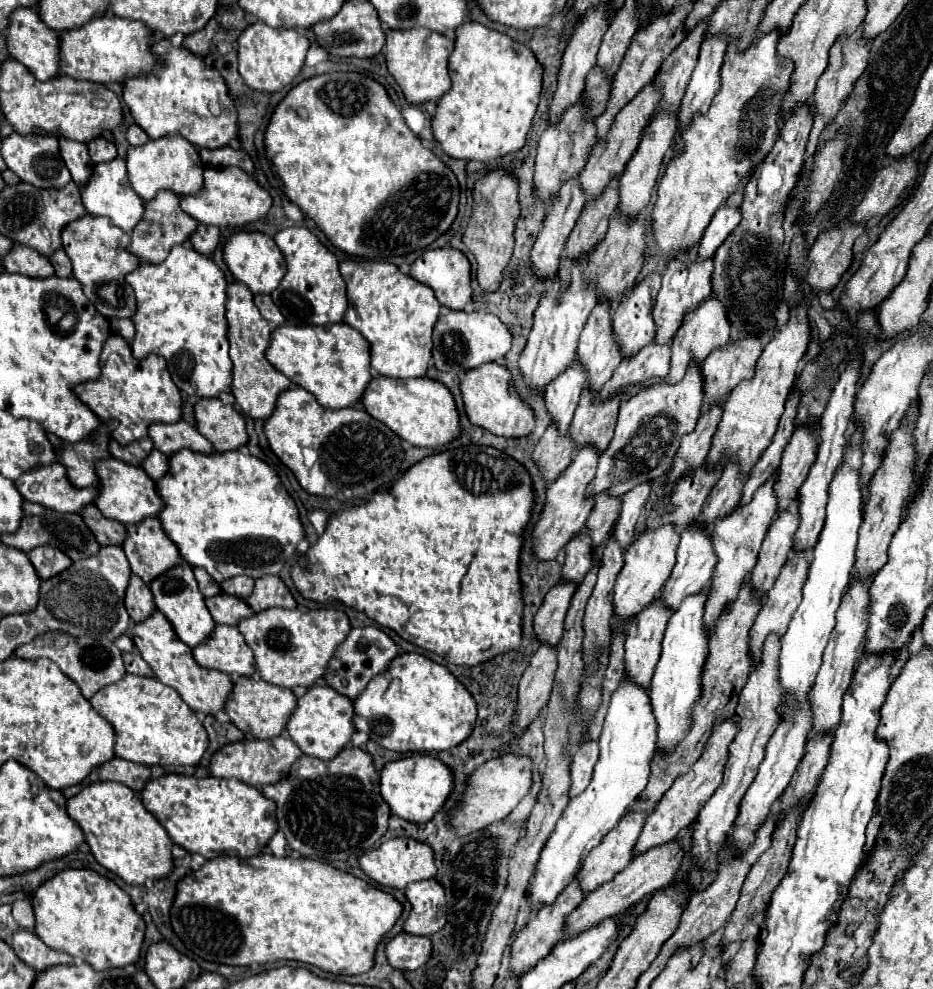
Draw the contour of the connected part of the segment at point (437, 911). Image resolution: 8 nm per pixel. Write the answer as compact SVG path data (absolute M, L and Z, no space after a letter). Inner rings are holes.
M430 878L406 888L412 912L404 924L404 932L416 936L432 936L446 924L446 892L444 886Z

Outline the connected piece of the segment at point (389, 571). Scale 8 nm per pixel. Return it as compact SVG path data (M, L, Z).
M468 446L458 450L440 452L436 456L428 456L422 462L414 464L404 476L386 492L372 496L366 504L344 510L342 514L334 514L328 520L326 532L318 538L318 542L308 550L308 558L312 566L308 566L308 582L296 582L300 594L308 600L316 602L342 602L358 612L364 612L368 618L378 622L380 626L392 628L404 640L444 656L450 664L476 666L494 656L516 650L522 644L522 614L524 614L524 596L522 596L522 580L520 580L520 554L524 546L524 530L532 520L534 508L534 486L532 476L524 464L514 460L512 456L496 450L492 446Z

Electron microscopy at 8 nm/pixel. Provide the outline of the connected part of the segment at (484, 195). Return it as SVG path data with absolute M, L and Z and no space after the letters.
M502 170L486 174L482 180L474 184L474 210L468 220L468 228L462 234L462 242L478 260L476 278L480 286L488 292L500 286L502 270L508 264L514 248L514 222L520 214L518 198L516 198L516 182L512 176Z

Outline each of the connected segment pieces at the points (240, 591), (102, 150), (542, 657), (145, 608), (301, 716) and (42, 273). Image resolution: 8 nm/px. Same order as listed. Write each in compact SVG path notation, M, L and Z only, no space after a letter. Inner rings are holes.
M240 576L240 578L232 578L224 584L220 584L222 590L226 594L232 594L232 596L238 596L238 598L248 598L254 590L254 578L248 578L248 576Z
M96 138L96 142L88 144L88 150L90 150L90 158L94 164L110 162L116 158L116 146L108 142L106 138Z
M542 644L520 678L518 716L514 718L518 730L524 730L536 718L536 714L548 704L556 668L558 668L558 646Z
M132 576L124 604L126 604L126 610L132 618L132 622L136 622L136 624L144 622L146 618L150 618L156 612L152 590L148 584L142 582L140 576Z
M324 684L312 686L302 698L298 698L298 708L288 722L288 734L300 746L300 750L322 760L336 758L336 754L340 754L340 750L350 744L354 732L356 726L352 700L336 690L330 690L330 686Z
M16 244L12 248L12 252L4 256L2 264L4 264L6 272L24 274L24 276L32 276L32 278L50 278L56 274L54 266L50 264L50 260L46 256L38 254L32 248L20 246L20 244Z

